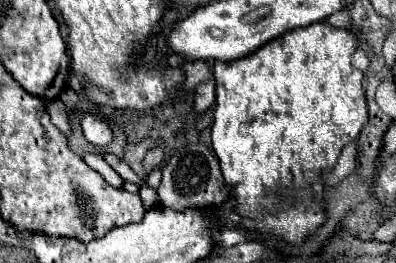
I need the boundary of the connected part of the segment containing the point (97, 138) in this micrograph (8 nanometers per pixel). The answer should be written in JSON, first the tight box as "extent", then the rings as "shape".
{"extent":[82,115,112,145],"shape":[[[84,115],[82,117],[82,131],[84,137],[92,143],[92,145],[108,145],[112,141],[112,131],[108,129],[108,125],[104,125],[100,119],[92,117],[92,115]]]}

